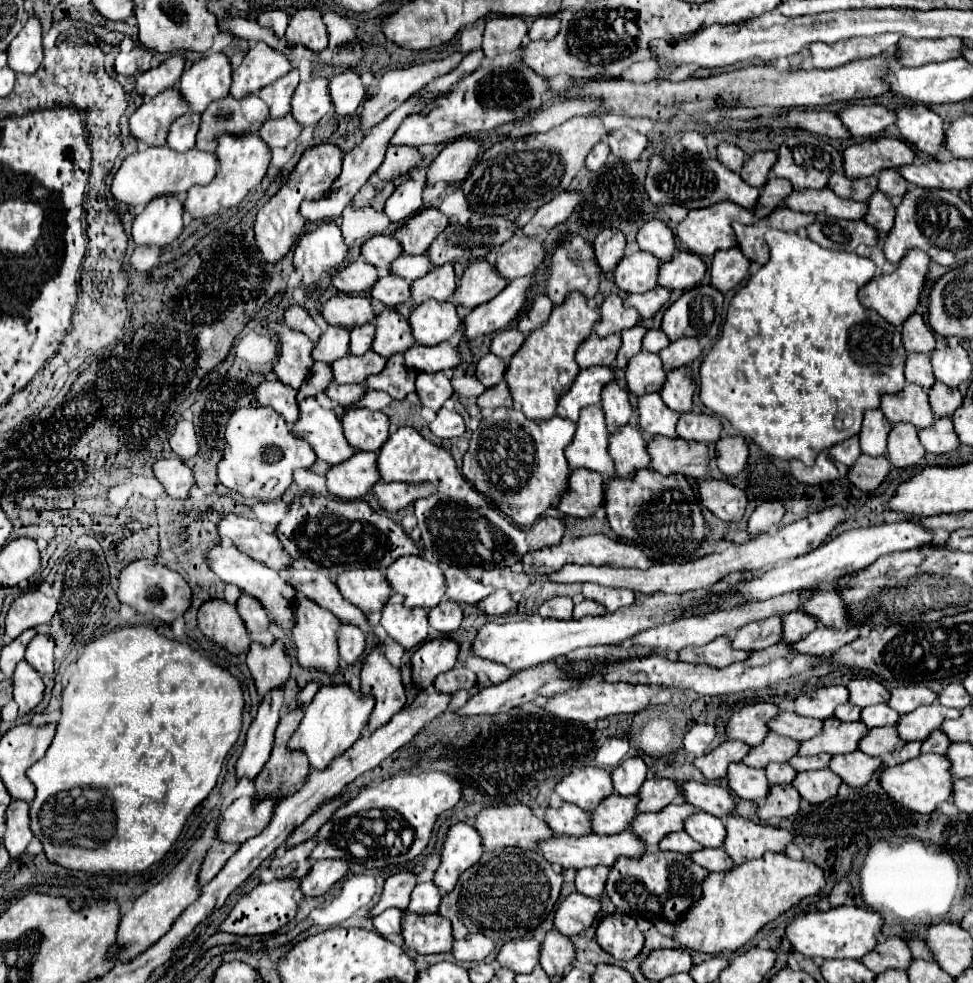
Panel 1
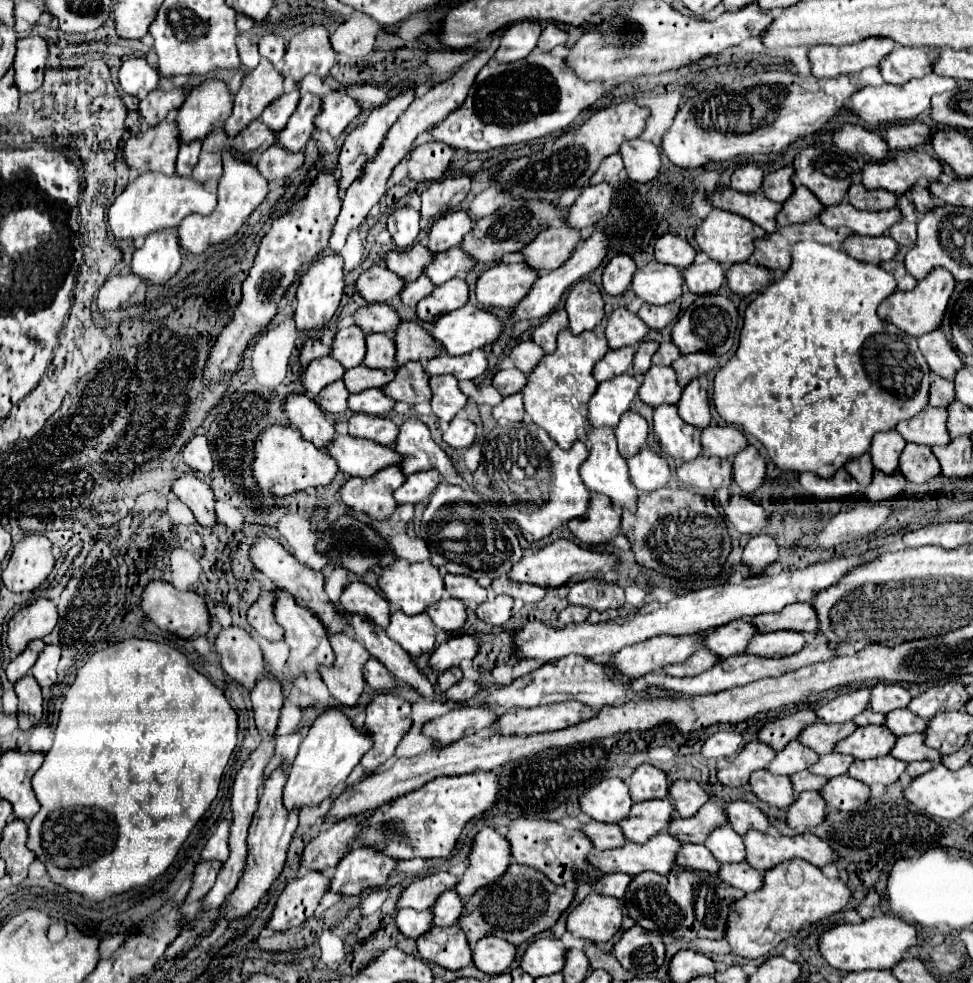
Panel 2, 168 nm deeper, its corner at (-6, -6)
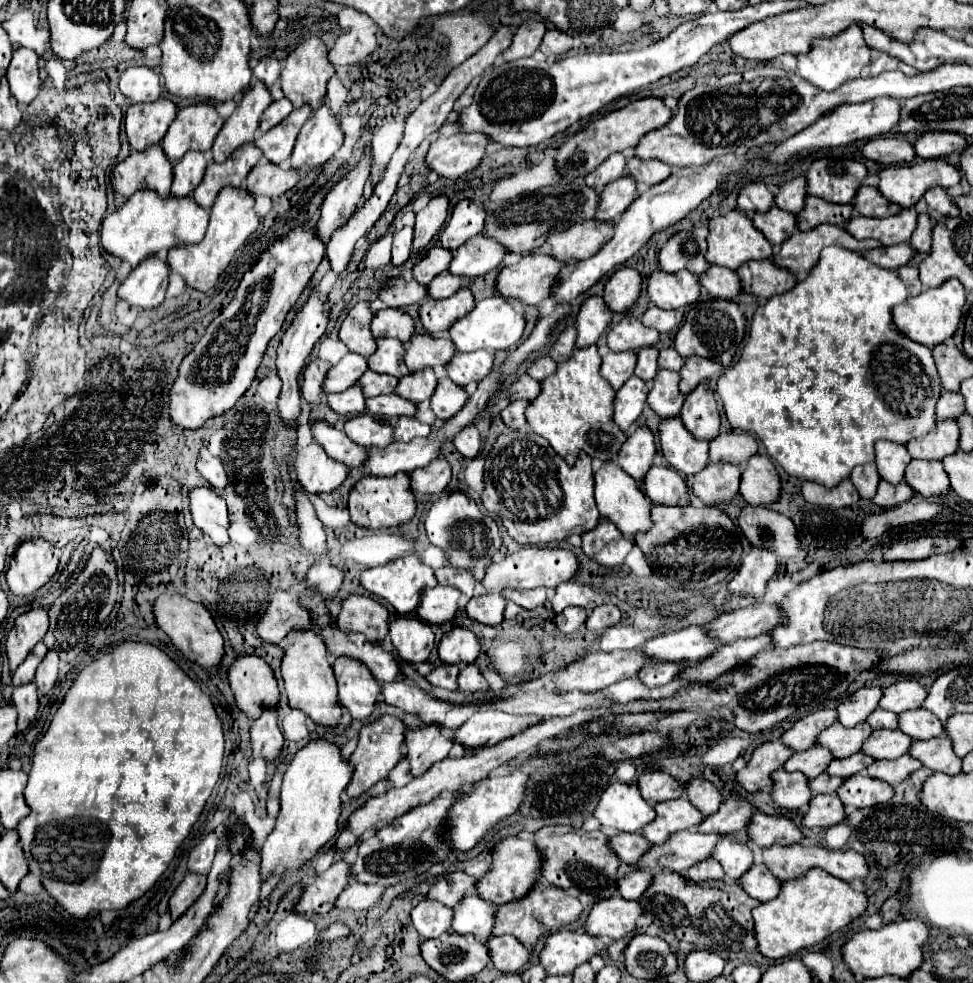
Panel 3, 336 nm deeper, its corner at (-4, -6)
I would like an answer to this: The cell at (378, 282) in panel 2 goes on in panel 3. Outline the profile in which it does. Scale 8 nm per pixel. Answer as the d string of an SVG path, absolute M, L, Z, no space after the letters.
M390 280L386 288L380 290L378 298L392 308L406 308L410 304L418 304L426 298L426 286L418 284L416 280Z

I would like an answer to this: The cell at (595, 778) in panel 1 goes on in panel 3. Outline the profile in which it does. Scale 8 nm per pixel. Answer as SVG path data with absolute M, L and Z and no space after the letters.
M614 782L604 790L594 816L604 828L642 832L642 828L656 818L656 812L654 806L642 798L638 786Z

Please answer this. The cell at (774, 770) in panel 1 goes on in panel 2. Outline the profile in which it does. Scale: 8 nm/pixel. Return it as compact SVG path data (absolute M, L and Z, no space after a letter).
M804 770L804 772L798 772L798 774L790 776L790 782L792 782L794 792L800 794L800 792L806 792L806 790L820 790L824 786L826 778L824 776L814 776L808 770Z

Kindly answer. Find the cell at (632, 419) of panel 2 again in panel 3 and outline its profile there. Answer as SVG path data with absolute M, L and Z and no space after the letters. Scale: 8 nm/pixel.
M640 426L636 428L636 432L628 434L628 440L622 446L622 452L618 452L618 464L636 482L644 482L646 472L654 466L656 454L658 450L656 450L654 434L646 426Z

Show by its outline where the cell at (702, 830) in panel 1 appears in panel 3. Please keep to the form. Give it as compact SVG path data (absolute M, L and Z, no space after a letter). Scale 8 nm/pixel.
M724 836L718 844L718 848L714 850L714 858L722 864L724 872L728 878L732 880L740 880L744 876L744 872L748 872L752 868L752 850L744 844L734 844L734 840L730 840L730 836Z

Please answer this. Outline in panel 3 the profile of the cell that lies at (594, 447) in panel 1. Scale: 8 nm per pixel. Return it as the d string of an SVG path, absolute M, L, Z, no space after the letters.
M614 462L604 464L594 478L596 478L596 504L604 518L608 518L624 536L634 536L638 532L650 530L652 500L646 498L640 484L634 484L634 480L630 480L630 476L626 476L626 472L622 472L622 468L618 468L618 464Z

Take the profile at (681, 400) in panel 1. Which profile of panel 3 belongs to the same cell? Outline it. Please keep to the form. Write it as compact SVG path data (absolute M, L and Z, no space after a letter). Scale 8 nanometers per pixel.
M702 382L694 392L690 392L684 400L680 412L684 428L696 440L714 440L720 434L720 414L712 388L708 382Z

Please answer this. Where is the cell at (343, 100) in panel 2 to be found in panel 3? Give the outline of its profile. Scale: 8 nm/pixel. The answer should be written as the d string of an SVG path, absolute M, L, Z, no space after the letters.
M322 104L322 108L314 110L302 126L294 152L290 156L290 166L296 172L302 172L304 168L320 168L328 158L338 152L342 142L344 134L340 130L338 120L330 112L330 108Z

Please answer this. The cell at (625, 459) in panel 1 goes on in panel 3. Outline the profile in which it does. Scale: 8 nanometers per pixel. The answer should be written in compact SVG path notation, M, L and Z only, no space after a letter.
M650 468L646 474L646 484L642 486L646 496L654 504L664 504L664 506L688 506L688 494L690 488L686 486L686 480L672 468Z

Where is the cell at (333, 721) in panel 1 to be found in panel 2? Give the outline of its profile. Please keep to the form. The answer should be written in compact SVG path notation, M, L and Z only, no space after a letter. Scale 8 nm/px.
M338 708L324 710L308 728L298 756L290 766L288 782L284 786L284 804L288 810L302 808L306 804L318 804L328 798L336 784L344 782L360 758L370 750L372 736L366 728L356 728L356 724L342 714Z

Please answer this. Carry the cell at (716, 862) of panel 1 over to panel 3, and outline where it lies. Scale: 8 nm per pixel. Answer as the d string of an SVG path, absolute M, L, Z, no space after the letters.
M764 864L750 868L750 872L746 872L746 876L742 876L740 882L742 888L746 888L746 892L760 902L768 902L776 898L782 886L782 882Z

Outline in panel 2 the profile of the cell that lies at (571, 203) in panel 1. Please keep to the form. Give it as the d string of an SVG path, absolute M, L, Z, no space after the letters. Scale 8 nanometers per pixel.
M596 184L582 188L576 202L568 208L564 224L576 230L590 228L596 220L608 214L612 204L612 186L610 184Z

